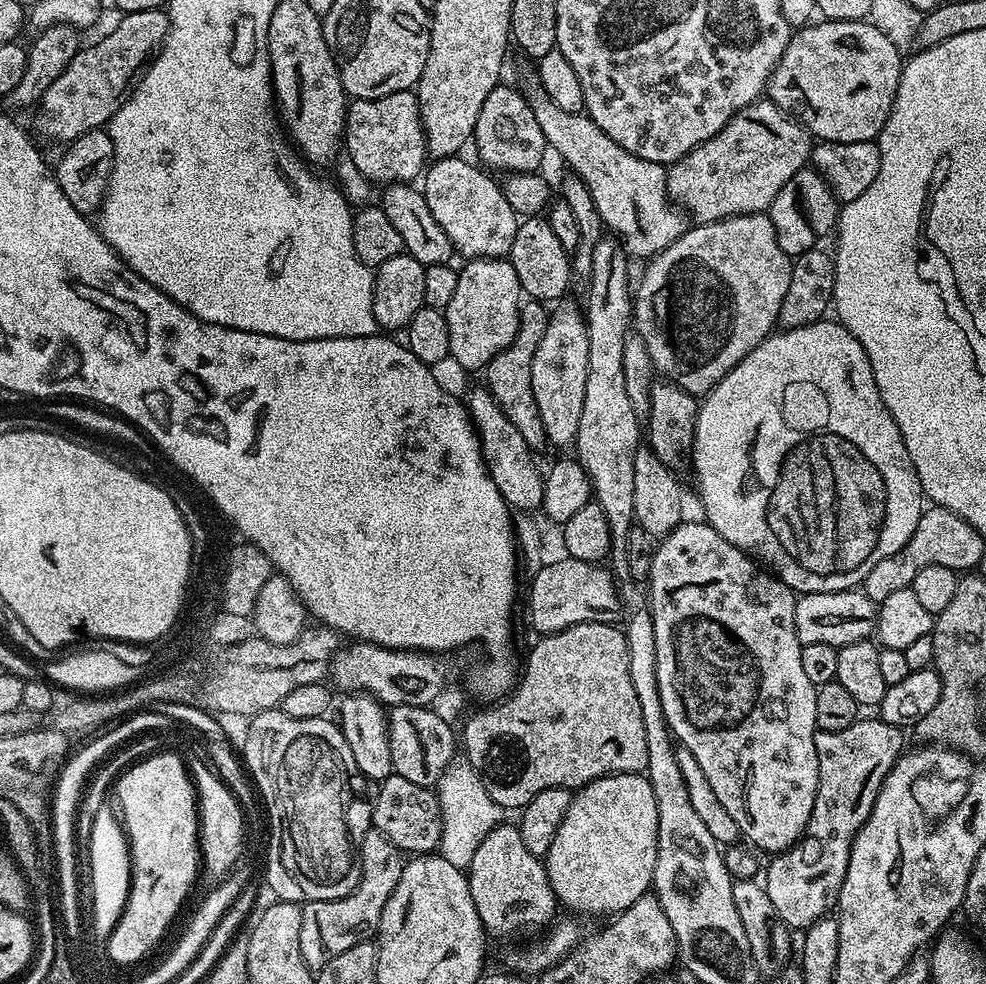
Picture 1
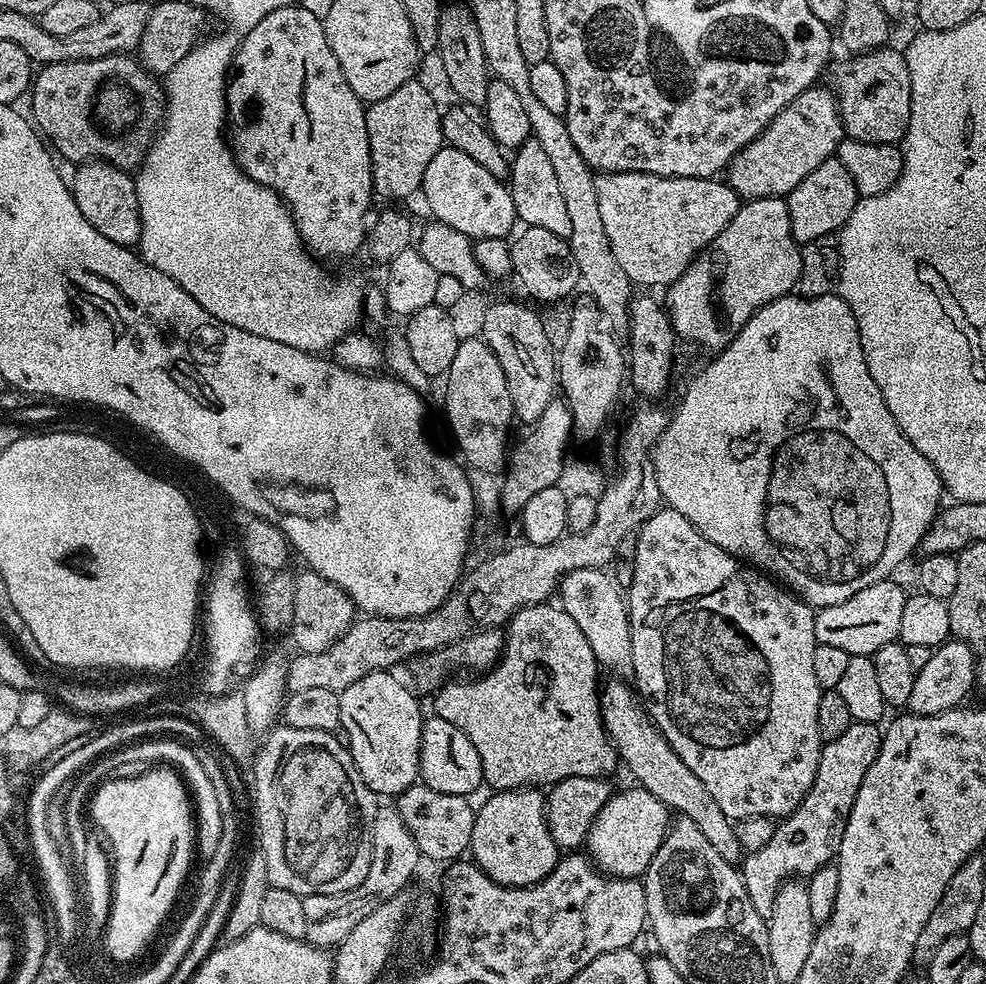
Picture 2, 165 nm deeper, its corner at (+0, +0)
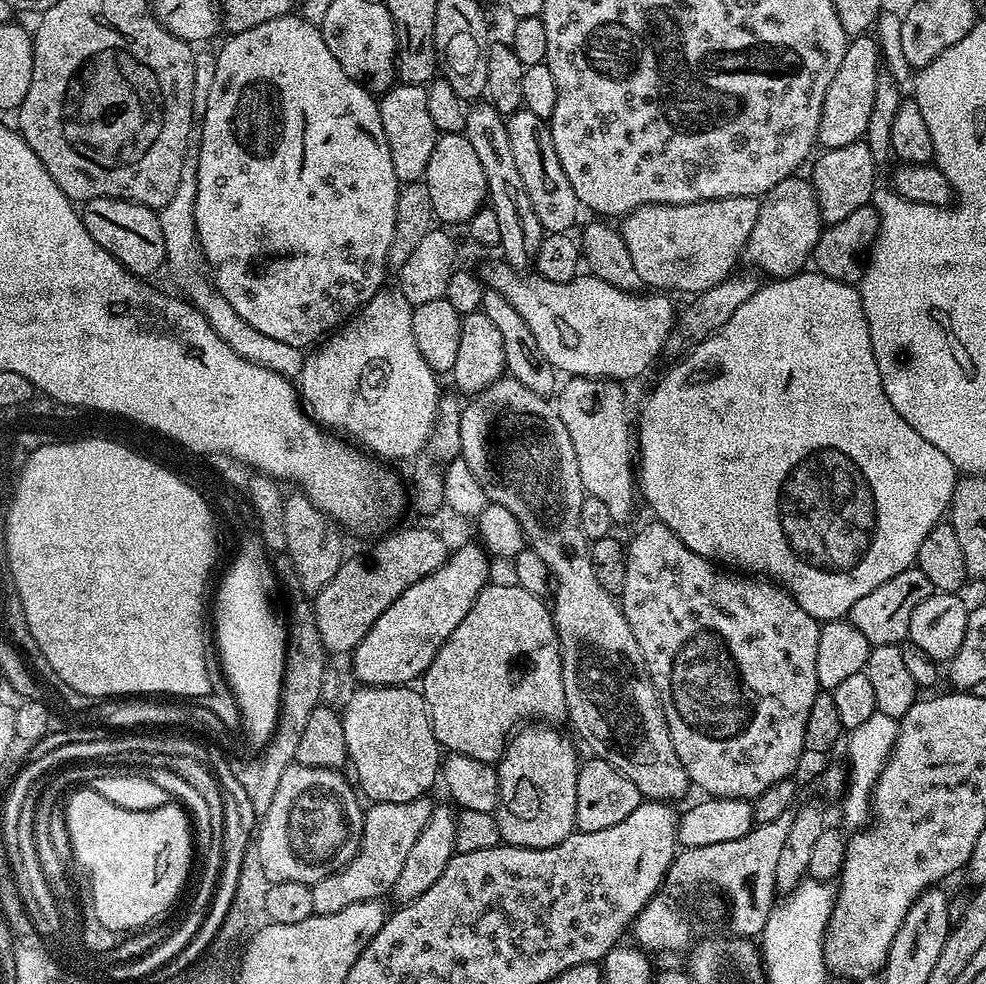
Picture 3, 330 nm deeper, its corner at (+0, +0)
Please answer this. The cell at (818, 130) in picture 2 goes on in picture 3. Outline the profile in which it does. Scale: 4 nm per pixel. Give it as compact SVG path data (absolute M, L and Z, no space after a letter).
M875 35L857 36L849 43L846 58L838 74L834 74L834 82L830 82L822 102L820 129L816 139L821 145L824 144L825 149L850 146L867 133L870 110L874 110L874 86L881 68L882 53Z

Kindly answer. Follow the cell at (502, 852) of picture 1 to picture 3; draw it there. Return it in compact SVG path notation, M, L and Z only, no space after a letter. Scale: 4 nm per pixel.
M532 722L520 733L517 731L505 743L504 755L498 761L496 777L500 787L500 802L496 805L495 818L501 841L514 848L549 848L558 846L576 828L576 798L580 764L576 760L576 748L571 735L563 736L559 727L544 722Z

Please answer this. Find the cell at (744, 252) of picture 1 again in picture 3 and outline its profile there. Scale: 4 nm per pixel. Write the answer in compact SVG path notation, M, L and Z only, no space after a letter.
M793 174L764 193L760 200L758 222L754 222L754 230L750 230L743 255L749 256L753 264L751 267L765 277L797 276L805 271L807 264L804 263L809 263L821 231L822 221L812 181L805 177L803 180L800 174Z

